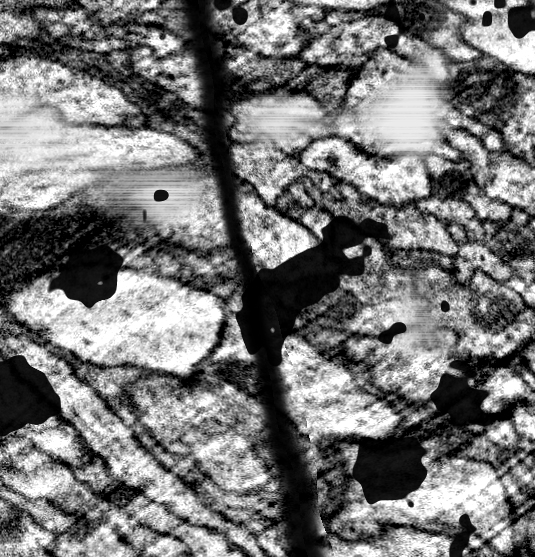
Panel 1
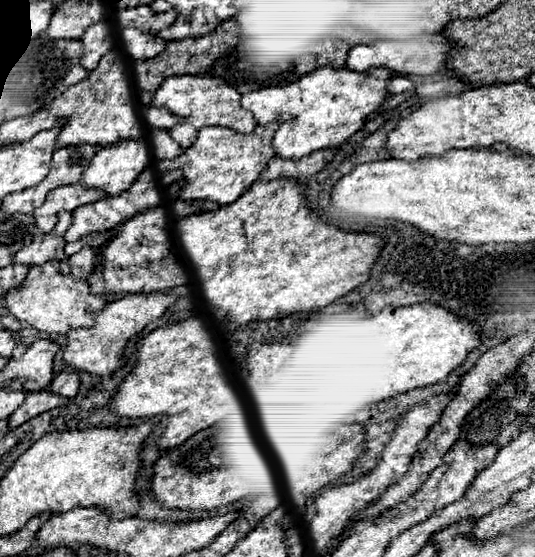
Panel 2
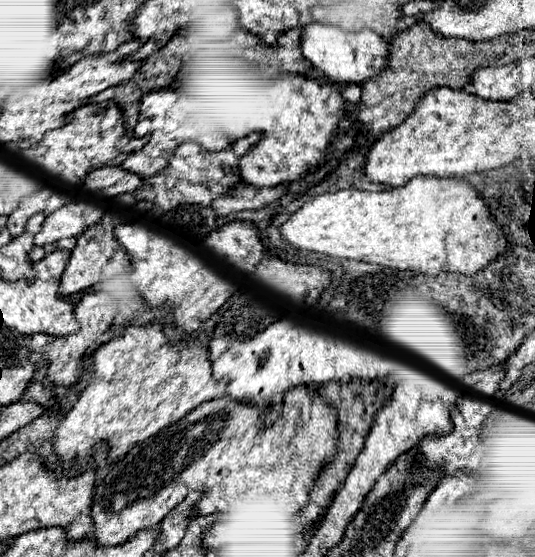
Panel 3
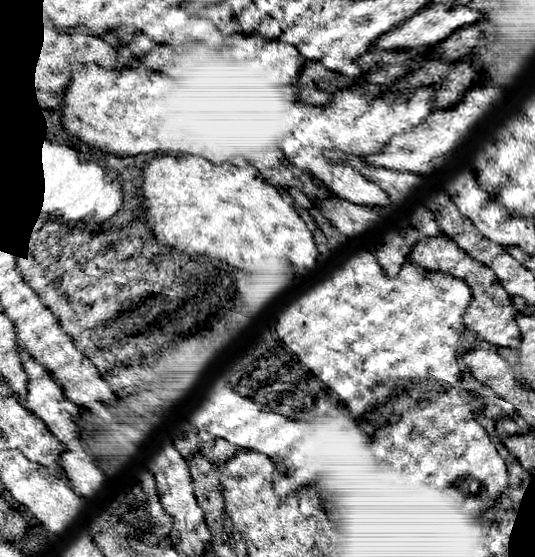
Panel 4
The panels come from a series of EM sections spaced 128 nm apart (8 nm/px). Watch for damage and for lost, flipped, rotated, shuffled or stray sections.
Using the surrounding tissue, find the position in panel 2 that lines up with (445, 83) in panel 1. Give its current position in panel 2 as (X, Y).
(100, 54)

